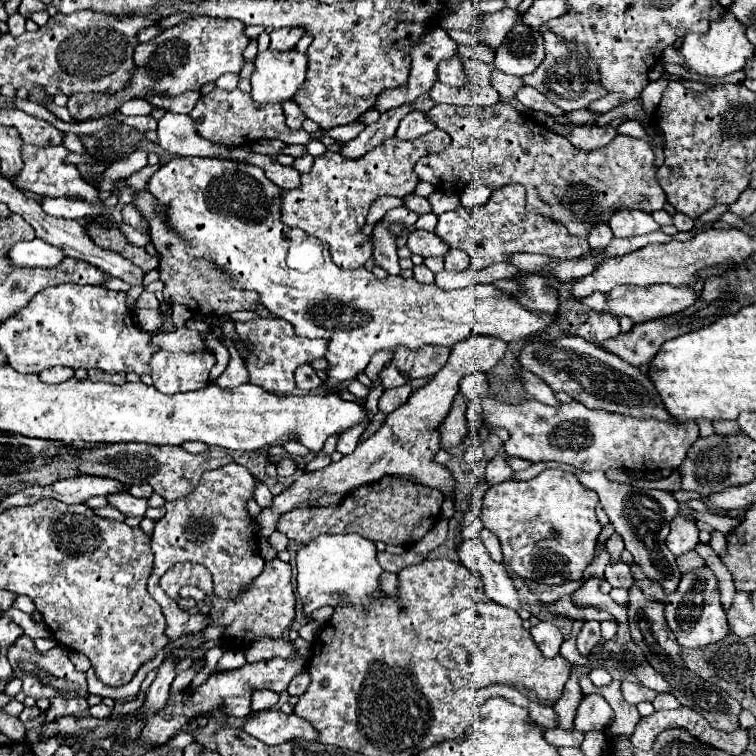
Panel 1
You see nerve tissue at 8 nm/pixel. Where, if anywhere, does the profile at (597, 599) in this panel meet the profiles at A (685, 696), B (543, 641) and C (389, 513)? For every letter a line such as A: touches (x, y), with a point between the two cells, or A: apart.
A: touches (627, 615)
B: apart
C: apart

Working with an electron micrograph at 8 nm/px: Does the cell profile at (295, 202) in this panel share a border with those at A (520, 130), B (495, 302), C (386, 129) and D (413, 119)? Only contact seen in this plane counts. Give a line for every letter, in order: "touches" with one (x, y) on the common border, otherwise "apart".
A: touches (433, 152)
B: touches (313, 237)
C: touches (366, 151)
D: touches (415, 138)

